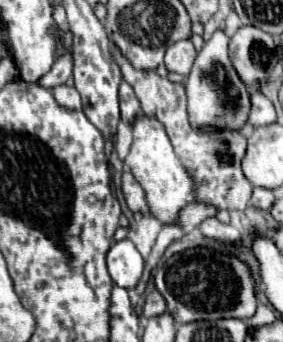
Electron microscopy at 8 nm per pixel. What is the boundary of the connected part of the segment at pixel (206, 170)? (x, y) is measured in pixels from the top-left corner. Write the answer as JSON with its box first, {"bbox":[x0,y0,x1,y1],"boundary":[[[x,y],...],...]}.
{"bbox":[112,44,252,210],"boundary":[[[112,44],[112,56],[116,58],[116,64],[122,70],[122,78],[134,88],[142,110],[146,116],[158,118],[170,136],[170,142],[182,160],[184,168],[194,180],[194,194],[200,202],[214,206],[216,210],[226,208],[226,210],[244,210],[250,202],[252,194],[252,184],[246,180],[242,174],[240,162],[246,154],[246,138],[242,136],[240,130],[216,130],[216,128],[206,128],[206,130],[194,130],[188,122],[186,114],[186,92],[182,84],[174,84],[168,78],[160,78],[156,70],[136,70],[132,64],[122,56],[116,44]]]}

